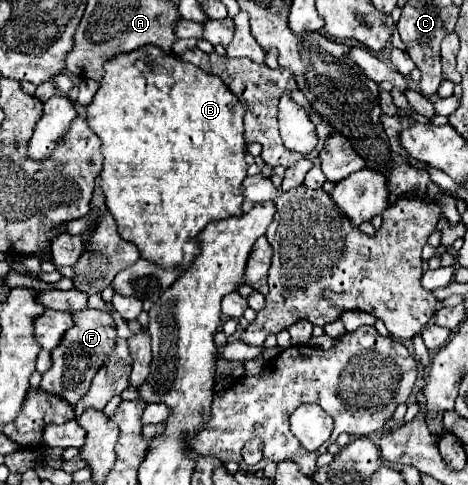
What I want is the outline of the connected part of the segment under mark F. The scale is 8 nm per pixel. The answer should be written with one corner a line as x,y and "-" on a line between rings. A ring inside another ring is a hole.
92,308
72,312
72,318
74,326
62,336
60,344
52,350
52,366
46,374
42,374
40,388
46,392
60,394
74,406
86,394
86,388
90,388
94,374
102,368
102,364
108,360
108,354
114,350
116,324
110,314

